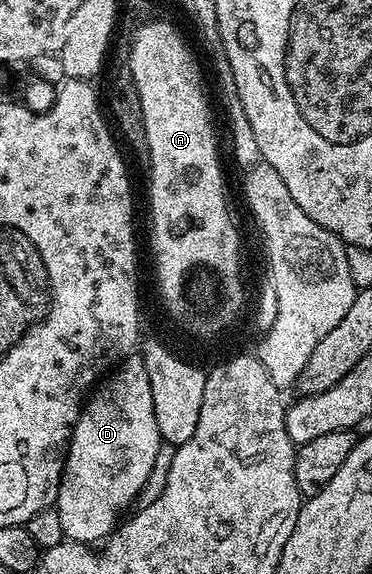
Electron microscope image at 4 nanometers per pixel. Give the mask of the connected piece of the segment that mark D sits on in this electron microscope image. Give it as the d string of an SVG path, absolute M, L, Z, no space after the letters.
M118 366L112 374L117 378L117 399L96 399L93 394L86 398L65 453L65 468L61 474L55 510L59 513L66 540L75 543L97 545L117 530L121 511L128 512L136 504L137 494L143 489L147 477L151 477L155 457L163 442L155 421L155 403L151 401L151 381L147 381L147 369L125 371Z

